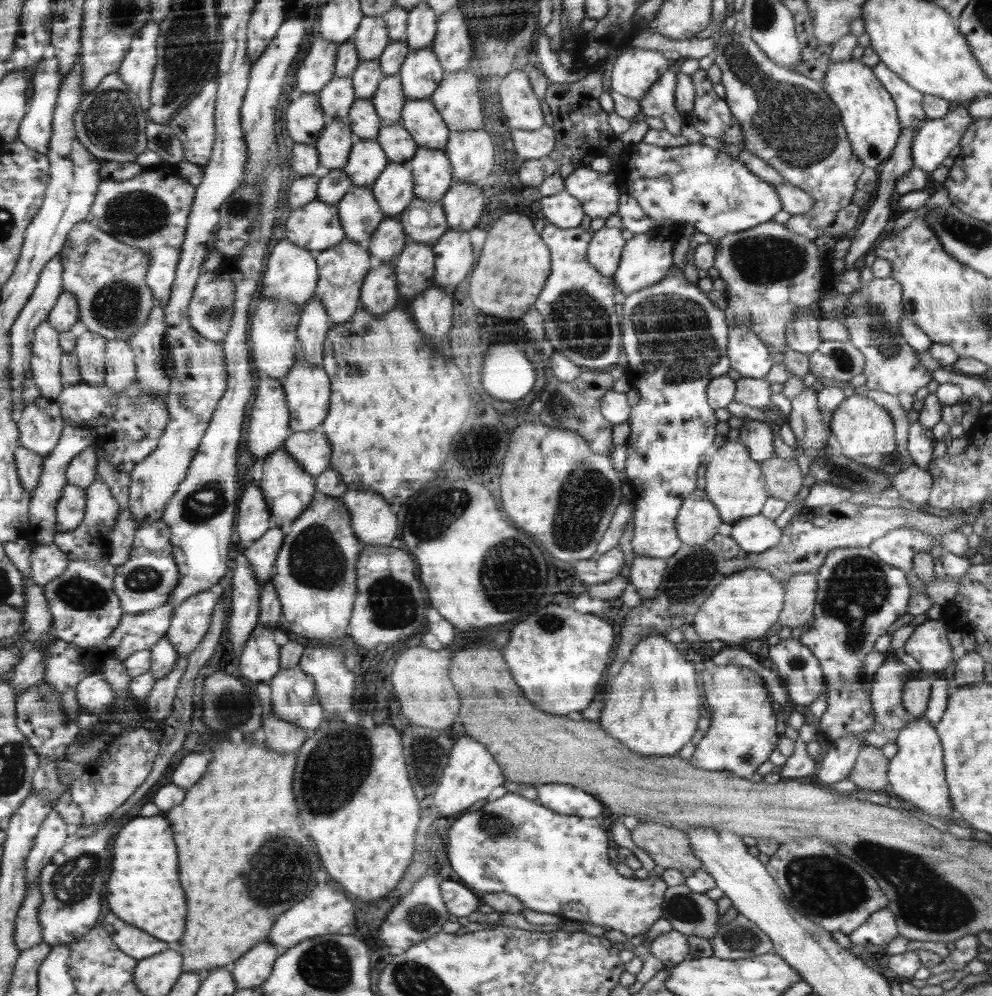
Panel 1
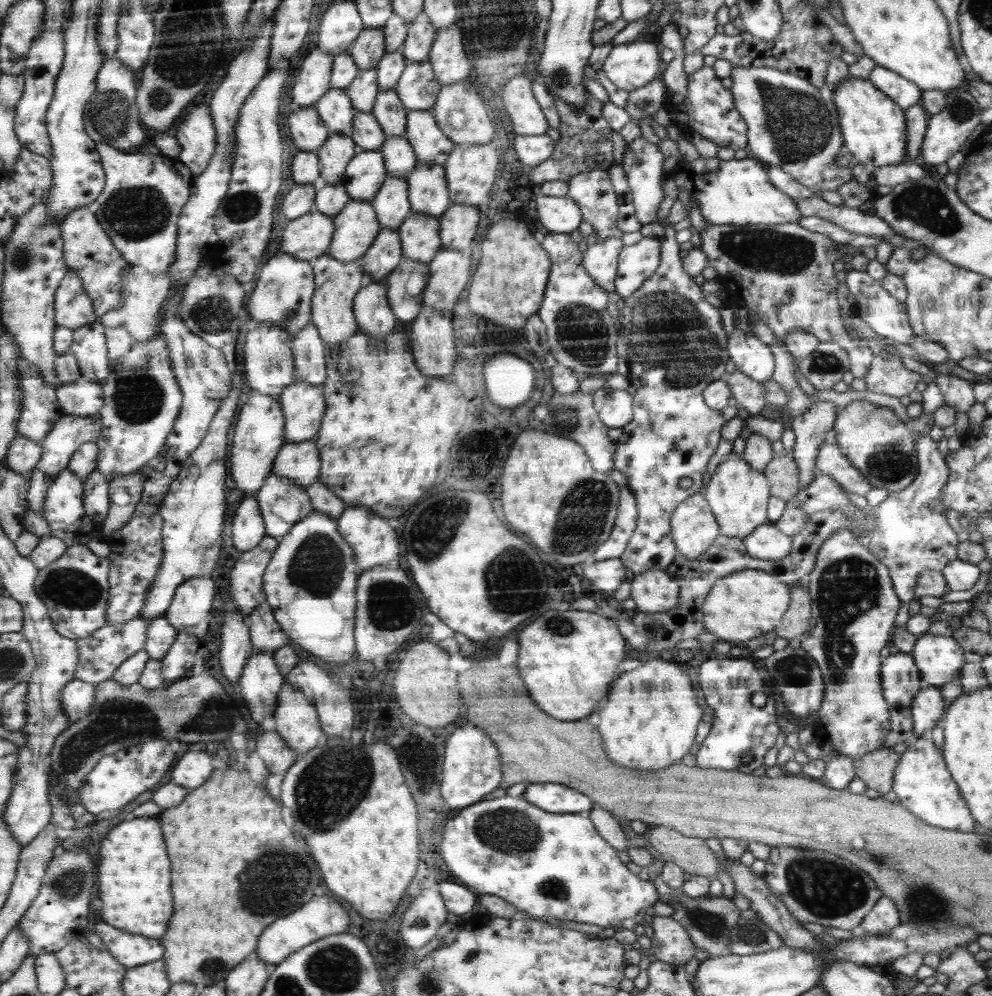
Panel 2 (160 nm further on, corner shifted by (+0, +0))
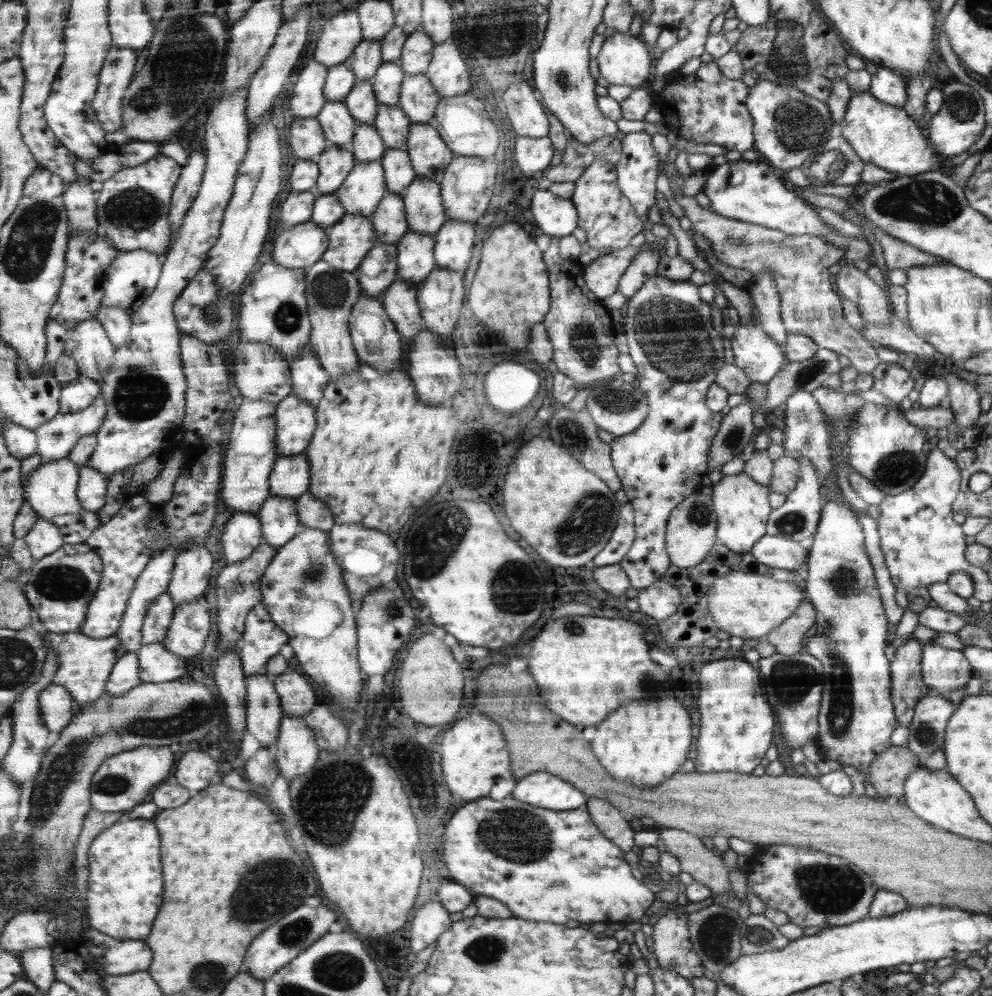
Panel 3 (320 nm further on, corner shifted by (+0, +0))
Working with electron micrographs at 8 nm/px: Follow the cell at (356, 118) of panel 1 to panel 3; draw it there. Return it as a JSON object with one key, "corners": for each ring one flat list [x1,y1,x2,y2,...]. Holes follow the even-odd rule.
{"corners":[[358,124,349,147,355,151,358,162,380,161,388,149,376,127,369,124]]}

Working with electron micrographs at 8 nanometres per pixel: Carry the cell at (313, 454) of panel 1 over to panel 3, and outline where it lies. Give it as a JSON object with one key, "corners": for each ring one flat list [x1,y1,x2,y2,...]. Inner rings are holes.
{"corners":[[308,456,278,457,271,472,270,495,298,498,308,491,310,484]]}

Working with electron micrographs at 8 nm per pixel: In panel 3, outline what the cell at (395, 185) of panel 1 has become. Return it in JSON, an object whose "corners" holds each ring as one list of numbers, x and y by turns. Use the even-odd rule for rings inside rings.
{"corners":[[387,193,371,216,371,221,374,223,378,242,386,245,400,243,410,227,403,194]]}

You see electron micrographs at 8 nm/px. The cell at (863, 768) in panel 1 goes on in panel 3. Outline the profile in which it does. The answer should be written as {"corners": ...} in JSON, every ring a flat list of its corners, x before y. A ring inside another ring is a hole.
{"corners":[[907,746,887,748,870,764,868,773,871,785,878,793,878,798,904,796,904,783,910,773,922,766,923,760]]}

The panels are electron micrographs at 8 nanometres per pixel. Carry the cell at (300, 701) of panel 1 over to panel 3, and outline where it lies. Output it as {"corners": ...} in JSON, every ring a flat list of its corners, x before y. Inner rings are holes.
{"corners":[[283,717,280,722,279,738,273,745,274,757,280,775,289,784,309,772,319,760,321,752,315,737,312,728,304,723,304,718]]}

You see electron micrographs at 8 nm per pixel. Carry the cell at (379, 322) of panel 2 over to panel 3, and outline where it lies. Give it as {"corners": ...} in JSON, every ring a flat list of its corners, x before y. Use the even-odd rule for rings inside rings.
{"corners":[[364,296,352,307,349,329,354,350,359,362,367,364,380,372,393,372,400,368,402,348,400,348,400,333,387,316,382,299,376,296]]}

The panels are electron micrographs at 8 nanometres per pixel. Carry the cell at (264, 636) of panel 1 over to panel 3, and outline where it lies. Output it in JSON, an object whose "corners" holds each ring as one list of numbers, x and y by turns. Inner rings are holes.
{"corners":[[248,674,247,726,248,732,259,740,260,746,273,747,279,738,280,722,283,721,282,700,276,692,275,676]]}

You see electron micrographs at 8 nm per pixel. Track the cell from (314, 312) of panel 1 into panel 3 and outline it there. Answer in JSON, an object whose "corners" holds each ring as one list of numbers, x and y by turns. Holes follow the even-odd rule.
{"corners":[[307,344,301,352,301,356,290,365,291,394,295,394,300,400,316,406,331,378,322,368,318,357,311,349,311,345]]}

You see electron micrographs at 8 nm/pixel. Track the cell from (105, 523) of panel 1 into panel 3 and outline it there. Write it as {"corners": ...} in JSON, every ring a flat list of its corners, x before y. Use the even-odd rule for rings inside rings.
{"corners":[[90,466,81,467,79,497,88,509,98,512,107,505,107,494,111,488,111,479,104,471]]}

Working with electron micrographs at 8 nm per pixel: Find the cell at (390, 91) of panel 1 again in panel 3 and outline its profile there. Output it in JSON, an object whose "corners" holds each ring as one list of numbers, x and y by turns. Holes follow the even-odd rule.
{"corners":[[380,104,373,126,379,131,387,148,405,148,412,120,399,107]]}

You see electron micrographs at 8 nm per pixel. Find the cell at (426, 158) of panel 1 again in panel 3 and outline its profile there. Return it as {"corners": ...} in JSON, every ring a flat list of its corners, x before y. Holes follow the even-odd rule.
{"corners":[[415,177,403,193,410,229,424,235,437,235,447,222,440,199,440,181]]}

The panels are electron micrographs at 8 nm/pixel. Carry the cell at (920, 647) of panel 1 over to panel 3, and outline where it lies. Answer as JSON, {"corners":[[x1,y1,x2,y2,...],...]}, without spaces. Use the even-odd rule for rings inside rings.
{"corners":[[933,642,923,646,920,664,924,683,942,697,948,697,955,690,964,690,970,674,975,674,962,652]]}

